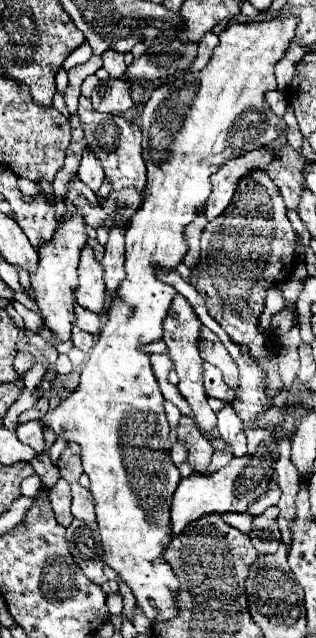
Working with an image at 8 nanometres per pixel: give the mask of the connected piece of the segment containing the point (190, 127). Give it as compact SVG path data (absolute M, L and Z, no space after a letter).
M285 18L285 20L267 20L267 22L253 22L253 24L229 24L229 28L225 28L221 34L219 34L219 46L213 50L211 54L211 62L207 64L207 68L203 68L201 72L191 72L187 74L183 80L177 80L177 82L171 82L171 84L163 84L161 88L157 88L151 98L145 102L143 106L143 114L141 114L141 130L143 130L143 158L145 158L145 166L147 166L147 186L143 190L143 202L139 206L139 210L133 214L131 222L129 222L129 228L125 232L125 246L127 246L127 256L125 256L125 280L121 282L121 286L117 288L115 296L111 298L109 306L107 306L107 322L99 334L99 340L97 344L93 346L93 352L87 360L87 364L81 368L81 376L79 376L79 390L75 394L71 394L59 408L51 410L45 414L43 418L43 426L49 426L57 436L65 436L69 442L77 442L81 444L83 448L83 470L85 474L89 476L91 480L91 494L93 494L93 500L95 500L95 510L97 510L97 524L99 524L99 532L101 532L101 542L103 542L103 562L107 566L111 566L123 582L129 584L129 588L133 590L135 594L135 600L137 604L143 608L145 616L151 620L151 622L165 622L165 620L171 620L177 612L177 606L175 606L175 600L173 600L173 594L177 592L179 588L179 580L177 576L173 574L173 570L169 568L169 564L165 564L165 560L161 560L163 556L163 550L169 546L171 542L171 532L169 532L169 500L173 496L173 488L177 488L177 482L181 480L179 476L179 470L173 466L171 458L169 458L169 448L171 448L171 442L169 442L169 424L167 424L167 418L165 418L165 410L163 410L163 394L159 390L159 382L153 374L153 368L151 368L151 360L149 360L149 352L143 352L141 346L145 344L153 344L153 342L161 342L163 340L163 320L167 318L169 314L169 308L173 304L173 298L175 298L175 288L171 288L169 284L161 282L155 274L155 270L163 270L163 272L171 272L177 268L177 264L183 260L185 252L187 252L187 240L185 240L185 226L189 222L193 222L199 212L203 210L207 198L209 198L209 192L211 192L211 180L209 176L213 172L217 172L217 168L221 164L225 164L227 160L231 158L237 158L241 156L241 152L249 152L253 148L261 148L261 146L269 146L271 142L275 142L279 136L285 134L287 126L281 118L277 118L271 110L269 110L269 104L265 102L265 92L267 90L275 90L277 88L277 80L275 80L275 64L285 56L285 50L289 48L289 42L291 38L295 36L295 26L297 26L297 18Z

